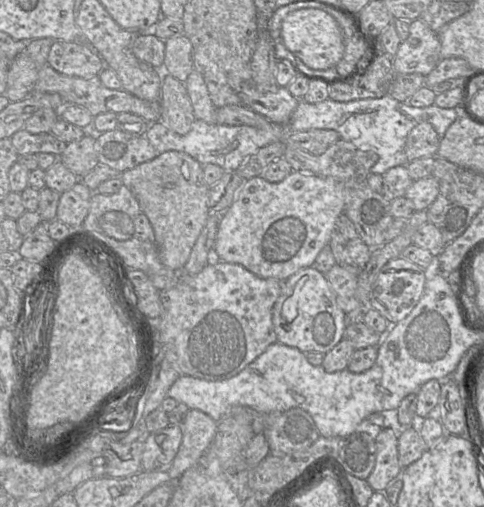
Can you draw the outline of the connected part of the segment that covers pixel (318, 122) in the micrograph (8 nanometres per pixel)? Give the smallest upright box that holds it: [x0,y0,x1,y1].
[283,94,458,175]

